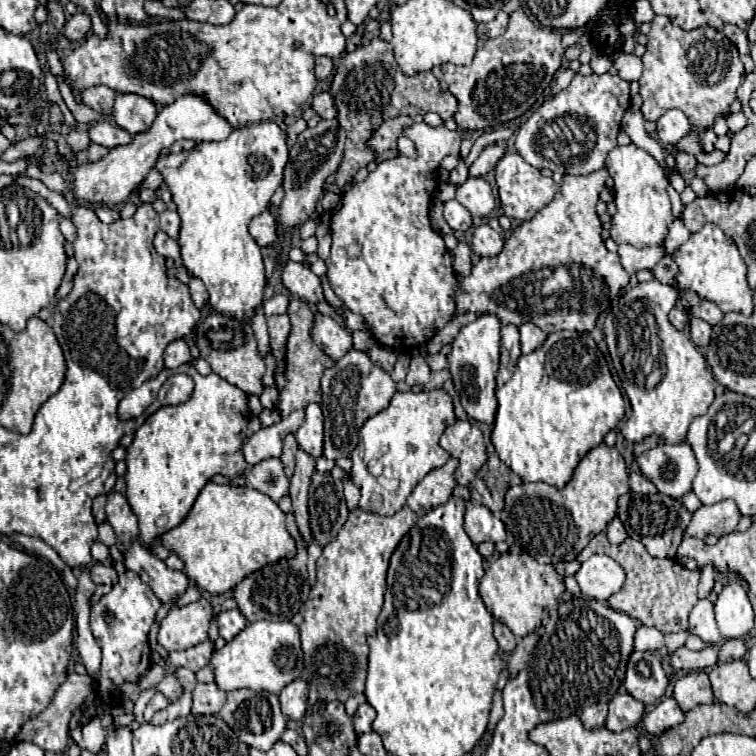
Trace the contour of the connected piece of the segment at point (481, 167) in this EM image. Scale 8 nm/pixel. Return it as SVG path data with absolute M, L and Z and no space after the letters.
M502 145L488 146L482 150L482 154L476 158L476 162L470 166L470 178L482 178L486 176L490 170L496 168L496 164L500 162L505 154L505 147Z

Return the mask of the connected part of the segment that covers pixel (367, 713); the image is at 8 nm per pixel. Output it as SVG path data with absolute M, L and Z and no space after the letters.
M368 702L360 704L358 710L356 710L356 714L352 716L352 722L354 722L354 730L356 730L356 734L360 736L360 734L370 732L370 730L372 730L372 722L374 722L374 718L376 718L376 710L374 710Z

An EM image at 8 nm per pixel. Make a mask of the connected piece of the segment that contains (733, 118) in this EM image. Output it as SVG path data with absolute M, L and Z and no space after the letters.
M742 112L728 114L728 128L730 128L730 132L738 132L738 130L742 130L746 124L748 124L748 120L746 120L746 116L744 116Z

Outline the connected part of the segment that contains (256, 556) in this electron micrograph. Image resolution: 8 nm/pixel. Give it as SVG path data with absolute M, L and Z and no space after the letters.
M208 482L200 490L188 516L176 528L160 534L156 542L182 558L184 574L196 582L200 590L224 594L244 576L266 564L294 556L296 544L284 526L284 518L278 504L262 492L246 486L220 486Z

